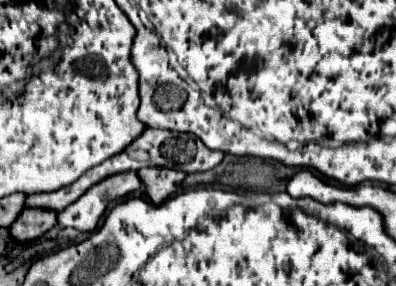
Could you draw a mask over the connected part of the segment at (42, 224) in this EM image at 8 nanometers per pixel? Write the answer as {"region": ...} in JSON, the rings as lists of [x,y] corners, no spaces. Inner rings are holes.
{"region":[[[26,208],[20,216],[10,226],[10,234],[20,240],[20,242],[30,242],[40,236],[44,236],[50,228],[56,226],[58,214],[56,212],[46,212],[44,208]]]}

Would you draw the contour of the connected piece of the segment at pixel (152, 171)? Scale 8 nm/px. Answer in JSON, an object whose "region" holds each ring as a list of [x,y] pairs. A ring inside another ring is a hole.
{"region":[[[142,168],[138,174],[146,184],[146,194],[154,204],[174,196],[186,178],[186,172],[176,172],[172,168]]]}

